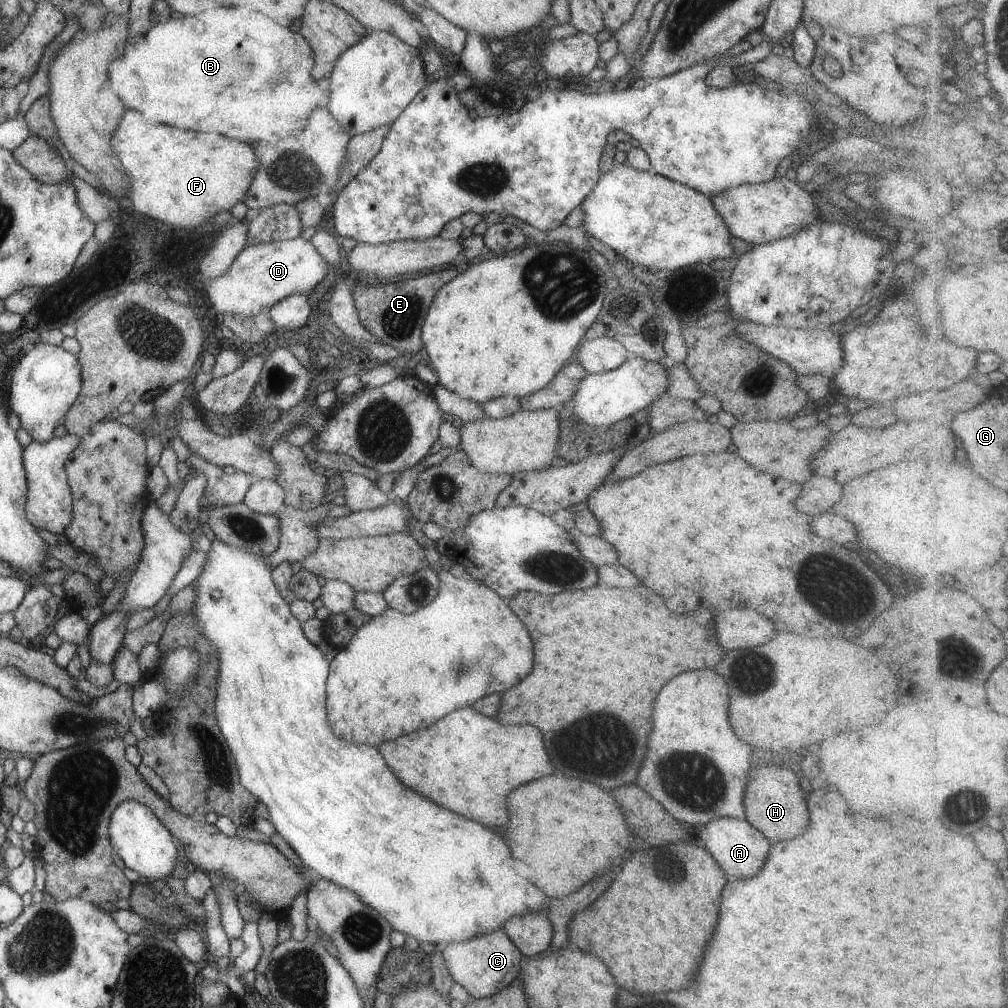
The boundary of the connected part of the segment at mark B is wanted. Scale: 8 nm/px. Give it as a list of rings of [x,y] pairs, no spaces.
[[[213,8],[195,16],[188,16],[179,19],[169,18],[165,21],[157,21],[147,32],[136,39],[125,38],[124,49],[122,54],[108,64],[108,77],[113,93],[120,98],[126,109],[136,110],[143,118],[149,118],[153,122],[161,124],[171,124],[175,128],[183,130],[195,130],[195,132],[217,132],[241,142],[269,142],[275,144],[279,138],[292,135],[298,136],[303,130],[305,118],[313,109],[322,105],[326,98],[327,92],[317,87],[315,79],[310,75],[310,68],[314,61],[312,48],[310,44],[299,34],[281,28],[275,24],[271,18],[251,12],[247,8]]]

